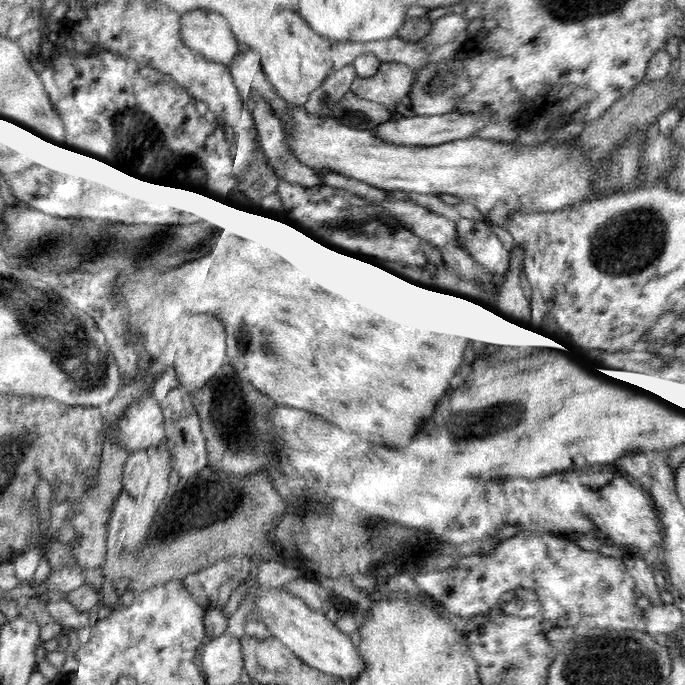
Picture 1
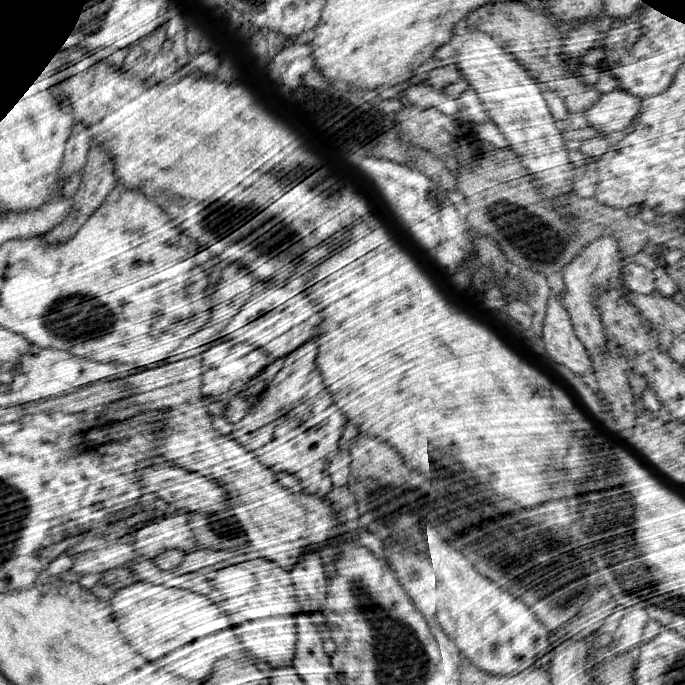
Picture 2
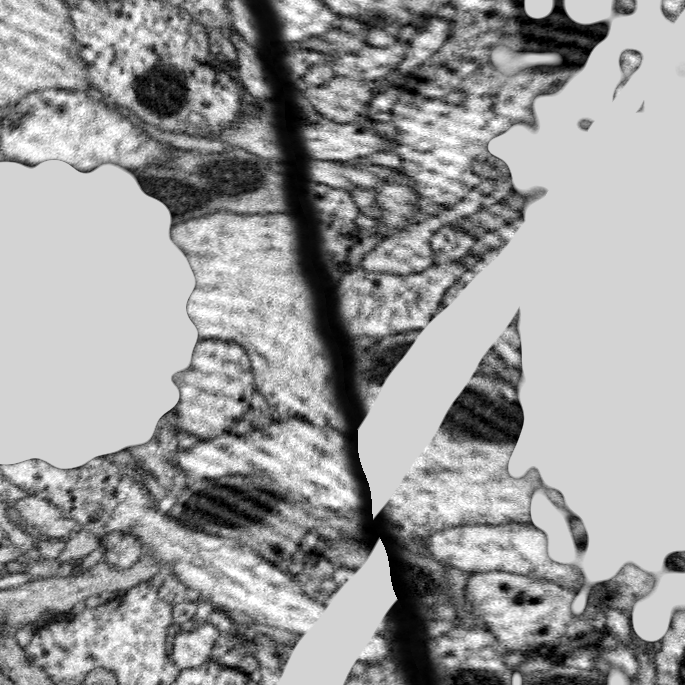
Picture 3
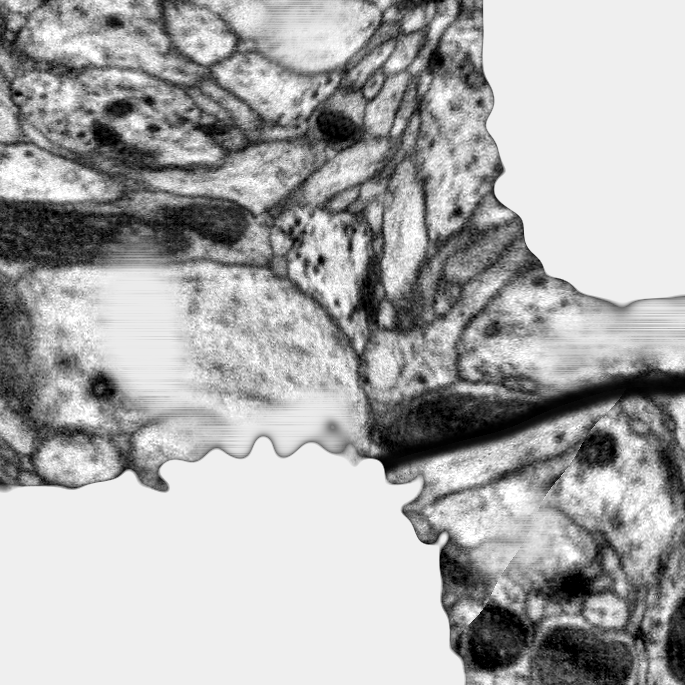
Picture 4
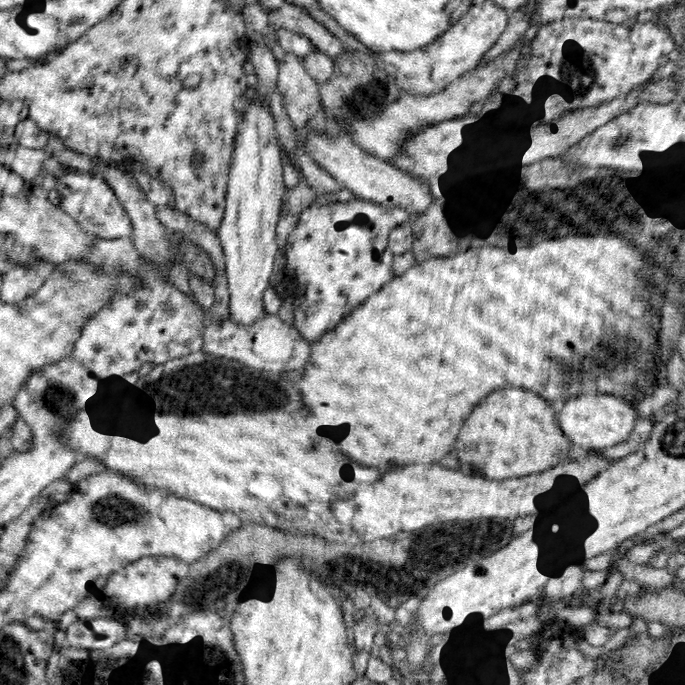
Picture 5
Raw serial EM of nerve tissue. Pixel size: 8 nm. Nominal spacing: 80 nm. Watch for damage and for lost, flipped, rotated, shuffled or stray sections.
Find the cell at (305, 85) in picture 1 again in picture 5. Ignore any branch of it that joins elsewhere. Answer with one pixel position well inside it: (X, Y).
(460, 49)

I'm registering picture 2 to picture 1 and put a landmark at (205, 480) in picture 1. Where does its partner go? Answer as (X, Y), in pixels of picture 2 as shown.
(524, 250)

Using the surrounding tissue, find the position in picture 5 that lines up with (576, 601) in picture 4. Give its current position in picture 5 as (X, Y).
(117, 628)

